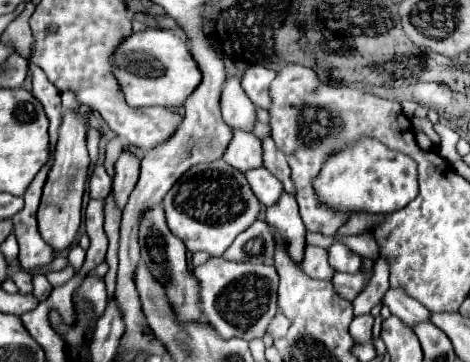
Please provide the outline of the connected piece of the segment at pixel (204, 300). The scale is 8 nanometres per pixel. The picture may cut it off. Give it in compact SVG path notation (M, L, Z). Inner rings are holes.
M209 258L205 264L193 268L193 274L199 282L199 302L201 312L205 314L207 322L213 324L213 328L223 338L263 338L269 322L277 314L277 272L273 266L263 264L249 264L249 262L229 262L225 258Z

